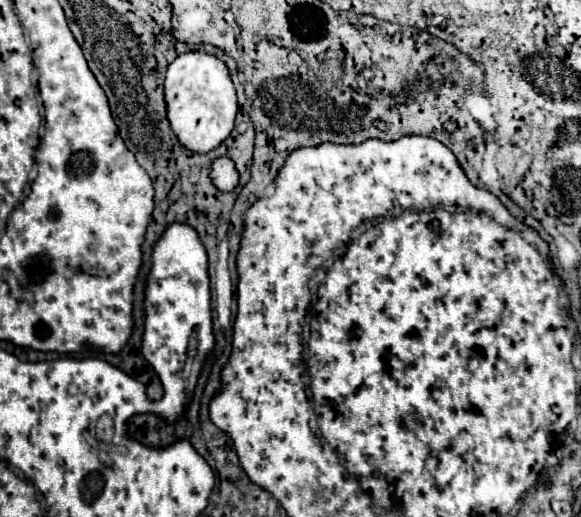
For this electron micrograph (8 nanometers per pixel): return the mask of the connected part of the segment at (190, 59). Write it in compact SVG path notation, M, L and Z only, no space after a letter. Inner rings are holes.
M188 52L178 56L168 66L164 96L170 128L186 150L206 154L230 136L238 112L238 102L228 68L222 60L206 52Z

